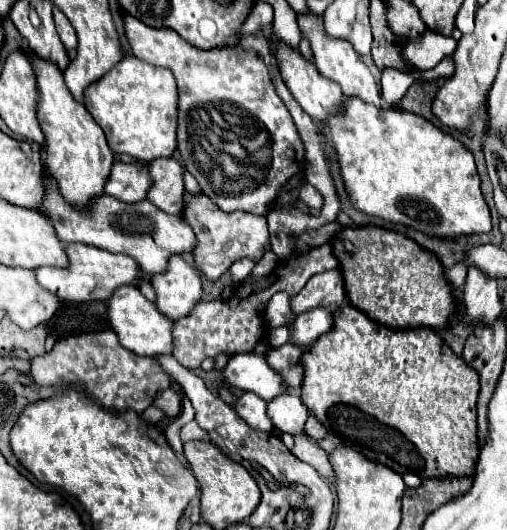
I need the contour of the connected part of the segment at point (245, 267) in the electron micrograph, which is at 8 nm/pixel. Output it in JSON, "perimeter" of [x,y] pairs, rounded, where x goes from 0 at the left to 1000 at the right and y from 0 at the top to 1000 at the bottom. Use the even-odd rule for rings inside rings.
{"perimeter":[[[485,485],[485,489],[469,489],[469,492],[450,508],[450,515],[454,515],[454,523],[458,523],[462,534],[473,534],[473,530],[485,526],[485,519],[497,511],[497,504],[501,504],[501,492]]]}

